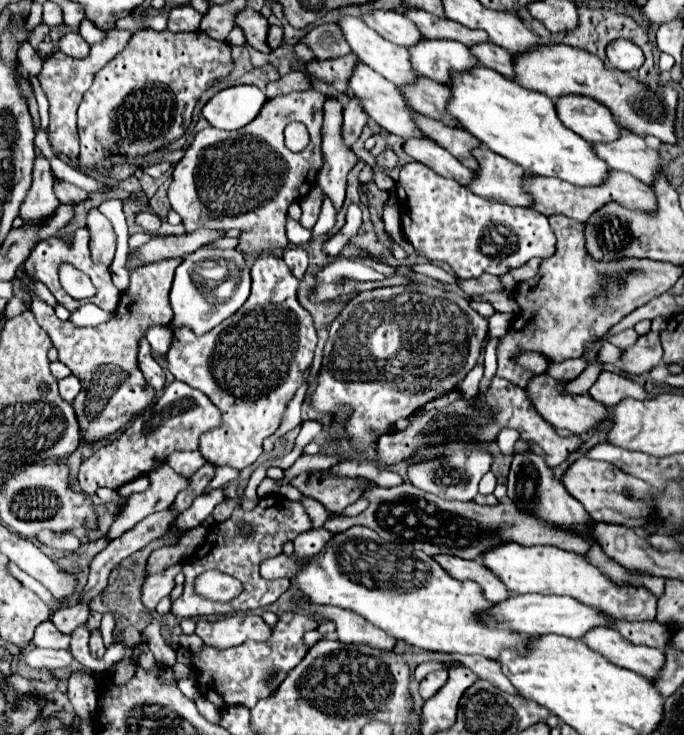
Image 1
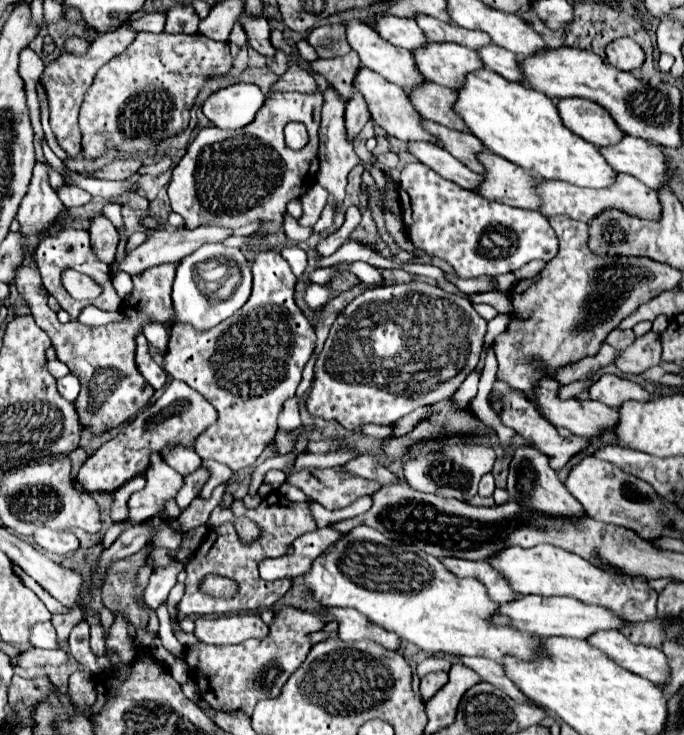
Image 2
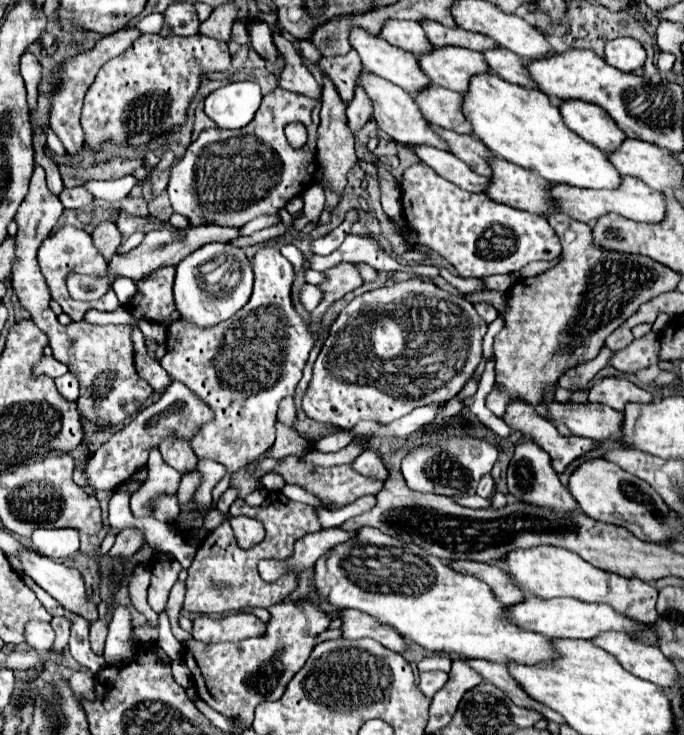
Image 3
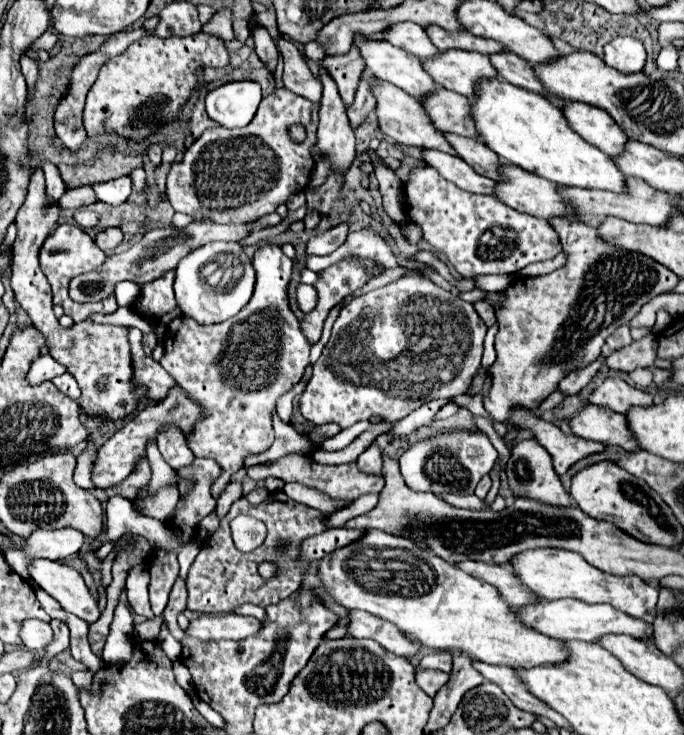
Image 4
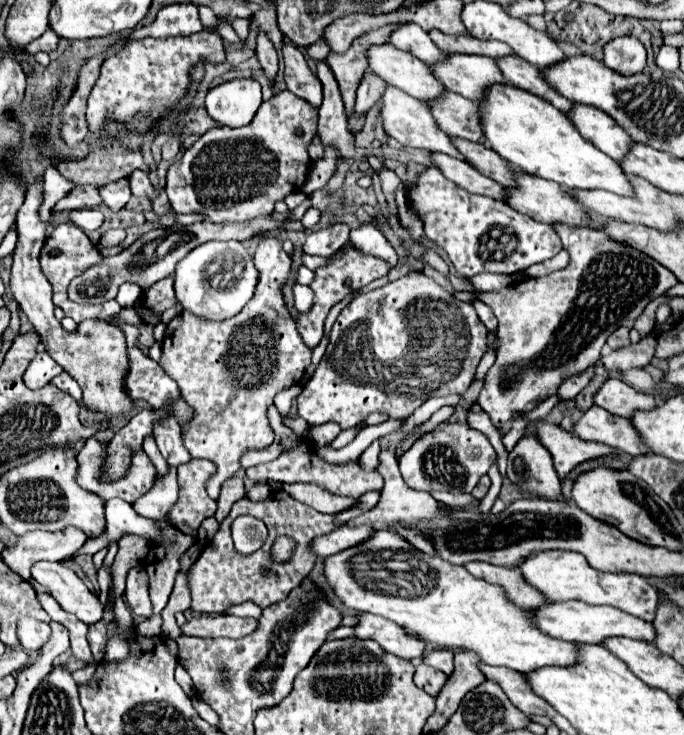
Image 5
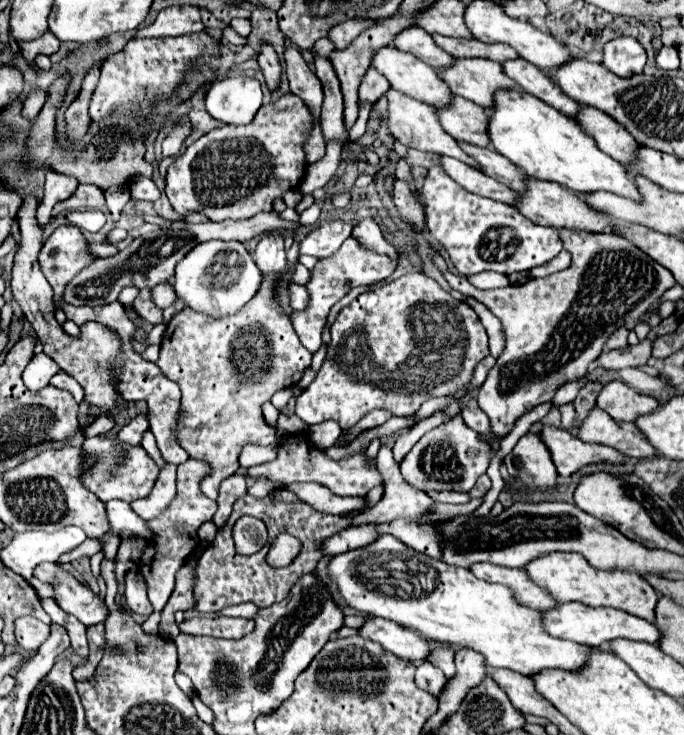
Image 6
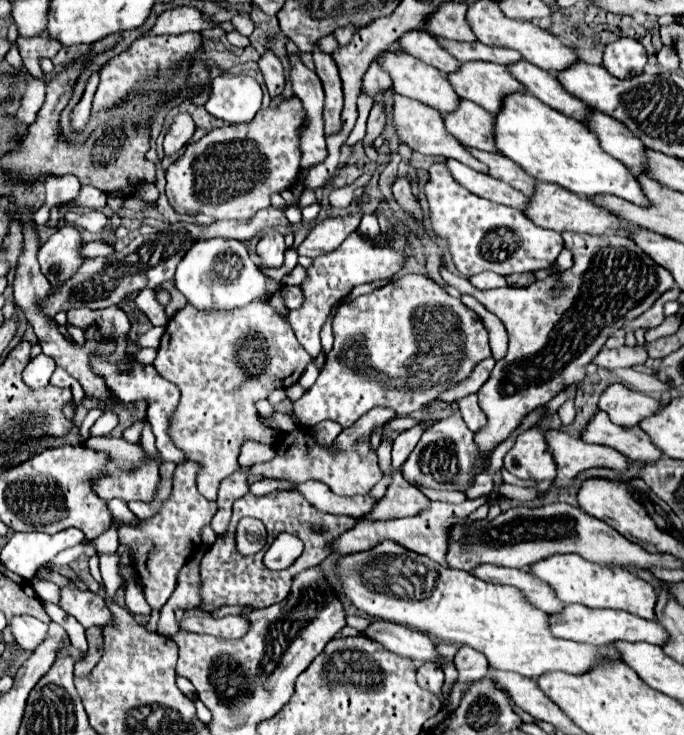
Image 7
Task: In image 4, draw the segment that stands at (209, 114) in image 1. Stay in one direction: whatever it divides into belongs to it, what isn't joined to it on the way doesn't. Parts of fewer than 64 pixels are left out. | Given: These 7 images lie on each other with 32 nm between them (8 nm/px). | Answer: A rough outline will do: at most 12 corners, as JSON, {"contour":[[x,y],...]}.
{"contour":[[236,80],[206,94],[206,112],[224,128],[250,124],[262,94]]}

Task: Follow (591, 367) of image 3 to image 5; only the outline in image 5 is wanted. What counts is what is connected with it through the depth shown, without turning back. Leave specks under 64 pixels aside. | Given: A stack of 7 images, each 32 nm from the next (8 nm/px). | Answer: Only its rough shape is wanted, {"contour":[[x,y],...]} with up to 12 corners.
{"contour":[[594,368],[564,380],[556,392],[558,400],[572,400],[588,382]]}

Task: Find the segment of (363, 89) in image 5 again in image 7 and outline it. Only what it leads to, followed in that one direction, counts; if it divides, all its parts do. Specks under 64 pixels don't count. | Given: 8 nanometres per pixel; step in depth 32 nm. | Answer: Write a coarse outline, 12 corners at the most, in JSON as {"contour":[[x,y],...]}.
{"contour":[[374,60],[364,74],[364,92],[374,98],[392,86],[390,74]]}

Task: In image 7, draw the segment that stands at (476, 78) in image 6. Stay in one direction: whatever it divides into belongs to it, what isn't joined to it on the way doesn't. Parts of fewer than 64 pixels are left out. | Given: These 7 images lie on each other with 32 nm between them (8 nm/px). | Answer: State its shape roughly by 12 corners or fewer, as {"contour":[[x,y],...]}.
{"contour":[[468,62],[448,78],[494,116],[526,90],[500,64]]}

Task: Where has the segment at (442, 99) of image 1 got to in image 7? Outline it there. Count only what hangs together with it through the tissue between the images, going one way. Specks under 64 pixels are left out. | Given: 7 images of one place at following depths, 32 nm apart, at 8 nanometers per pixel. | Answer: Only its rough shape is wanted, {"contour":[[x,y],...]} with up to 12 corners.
{"contour":[[460,100],[444,124],[464,146],[498,152],[494,118]]}

